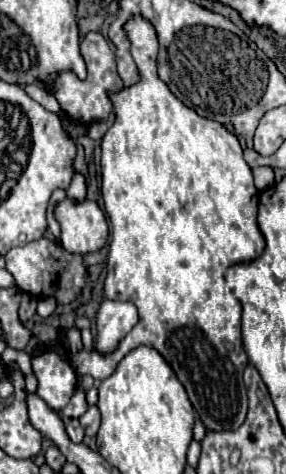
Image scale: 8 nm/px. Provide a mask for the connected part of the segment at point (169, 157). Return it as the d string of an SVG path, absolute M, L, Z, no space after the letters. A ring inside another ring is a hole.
M133 18L125 24L133 44L133 60L139 70L139 82L119 92L109 92L115 110L115 122L105 132L101 142L101 196L111 222L111 244L107 256L107 275L103 295L108 300L133 302L139 310L139 322L117 344L113 352L103 356L97 350L83 350L73 356L71 366L79 374L91 374L95 380L107 378L119 360L139 344L151 346L163 354L177 378L183 382L187 396L203 420L205 428L231 430L239 428L247 414L247 388L241 380L247 366L247 354L241 344L241 328L227 328L225 290L217 282L215 270L229 264L255 260L265 240L257 228L257 206L247 206L257 200L259 190L253 184L251 168L243 160L243 148L235 134L223 124L199 116L187 108L159 80L157 50L159 42L149 22ZM221 246L227 246L227 256Z

